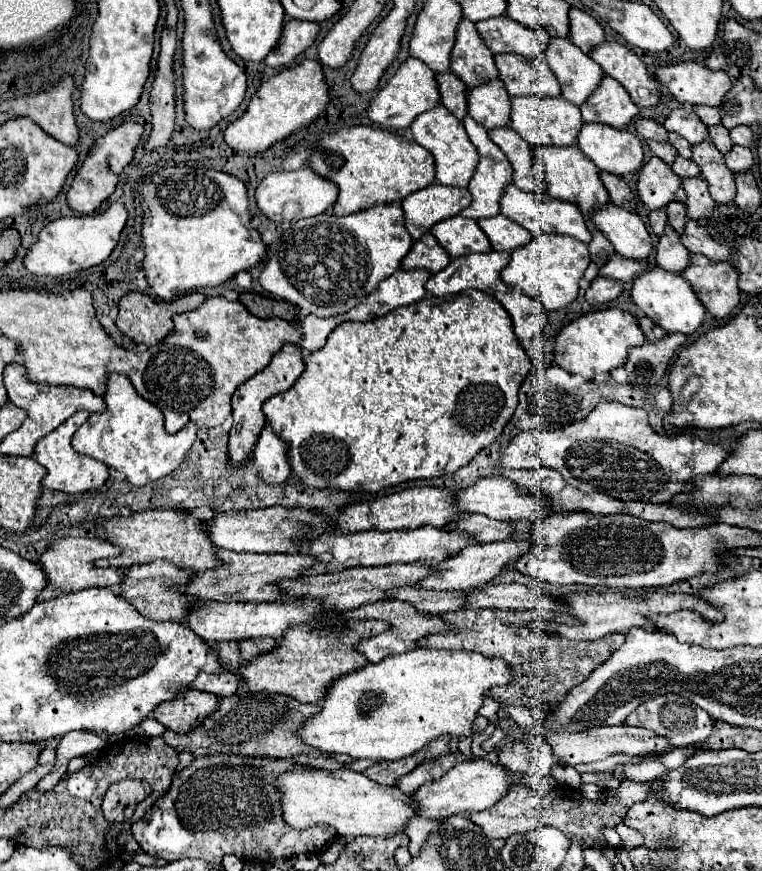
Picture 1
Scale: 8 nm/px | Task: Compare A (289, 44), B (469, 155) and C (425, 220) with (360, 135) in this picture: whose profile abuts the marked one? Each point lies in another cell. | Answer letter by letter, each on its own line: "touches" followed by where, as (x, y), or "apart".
A: apart
B: touches (431, 155)
C: touches (416, 191)

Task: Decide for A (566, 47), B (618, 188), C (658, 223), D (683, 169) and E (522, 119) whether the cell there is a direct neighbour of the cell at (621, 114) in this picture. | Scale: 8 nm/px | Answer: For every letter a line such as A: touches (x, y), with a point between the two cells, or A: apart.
A: touches (593, 90)
B: apart
C: apart
D: apart
E: touches (580, 114)

